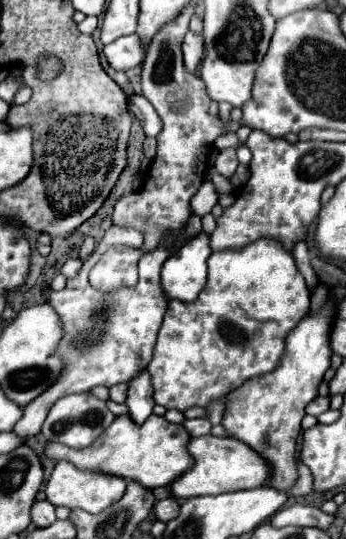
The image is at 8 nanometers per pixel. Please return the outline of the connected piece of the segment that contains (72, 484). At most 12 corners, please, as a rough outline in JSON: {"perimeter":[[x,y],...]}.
{"perimeter":[[59,460],[45,494],[53,506],[99,514],[127,482]]}

